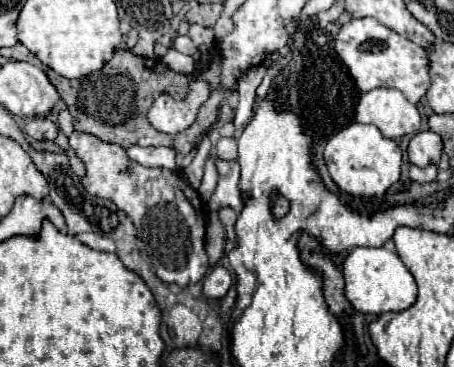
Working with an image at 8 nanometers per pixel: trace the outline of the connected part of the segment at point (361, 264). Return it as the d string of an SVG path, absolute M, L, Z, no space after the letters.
M392 240L387 241L383 248L353 248L343 262L343 274L345 296L361 314L381 316L387 312L401 312L417 300L417 282L401 262Z

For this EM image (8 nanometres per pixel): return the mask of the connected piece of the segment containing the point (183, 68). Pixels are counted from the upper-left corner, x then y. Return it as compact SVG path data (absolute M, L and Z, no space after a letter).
M169 48L165 56L161 56L161 62L173 70L173 72L179 72L179 74L191 74L195 70L195 64L193 64L193 58L191 56L185 56L181 52L177 52L175 48Z

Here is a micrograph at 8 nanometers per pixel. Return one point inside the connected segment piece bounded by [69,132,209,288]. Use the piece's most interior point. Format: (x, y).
(170, 218)

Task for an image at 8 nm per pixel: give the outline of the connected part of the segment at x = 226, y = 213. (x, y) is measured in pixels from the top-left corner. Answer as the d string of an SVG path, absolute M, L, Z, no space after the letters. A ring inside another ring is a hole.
M221 208L221 210L219 210L219 220L221 220L221 224L225 226L225 232L227 232L227 240L235 242L235 230L233 230L233 226L235 226L237 214L235 214L231 208Z

